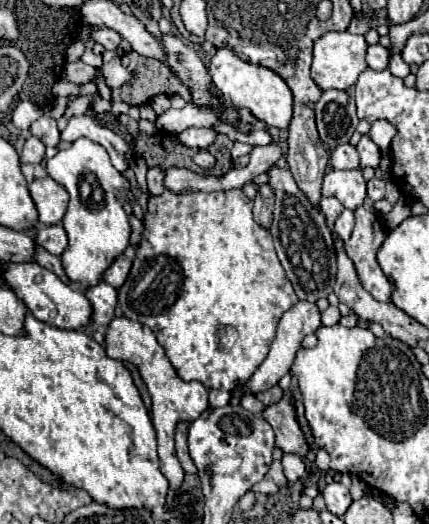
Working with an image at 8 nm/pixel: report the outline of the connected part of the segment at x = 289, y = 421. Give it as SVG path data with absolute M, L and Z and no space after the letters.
M279 400L277 404L271 404L265 408L263 418L271 424L277 436L277 446L285 450L287 454L297 456L309 456L311 448L305 440L305 434L297 422L297 414L291 400Z

